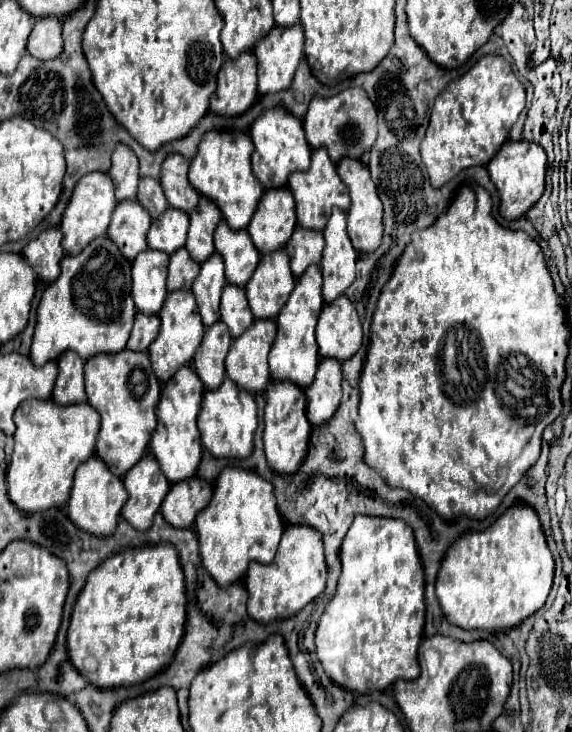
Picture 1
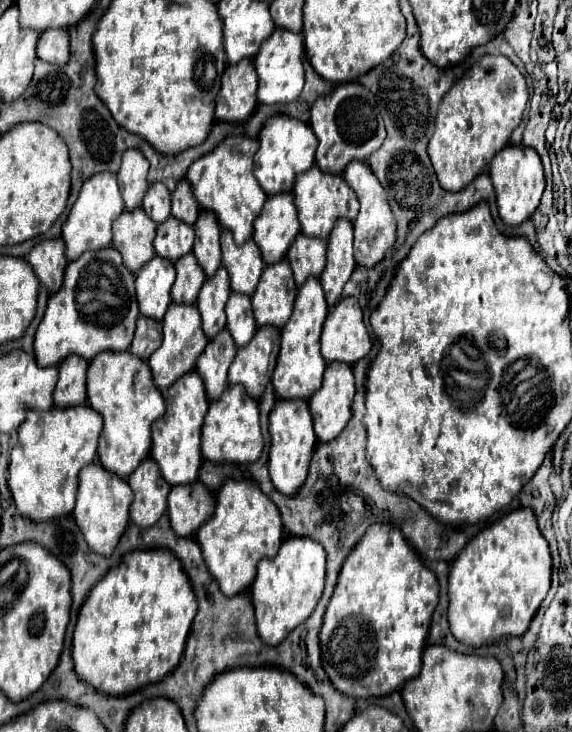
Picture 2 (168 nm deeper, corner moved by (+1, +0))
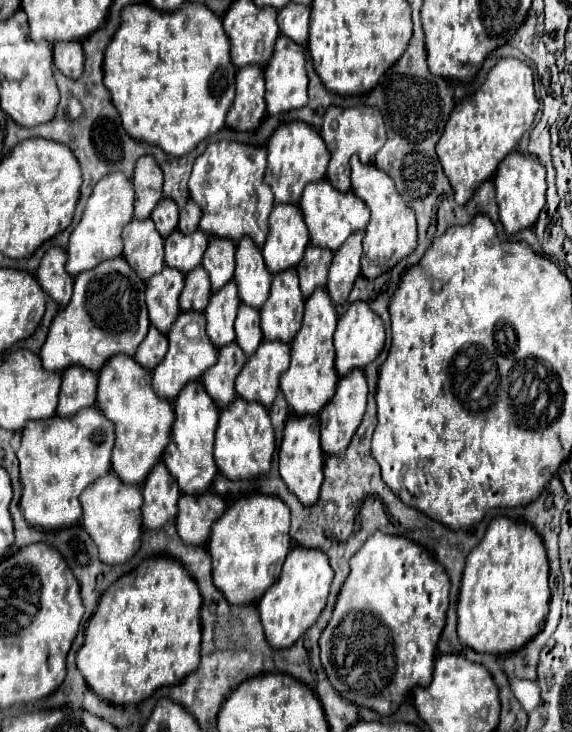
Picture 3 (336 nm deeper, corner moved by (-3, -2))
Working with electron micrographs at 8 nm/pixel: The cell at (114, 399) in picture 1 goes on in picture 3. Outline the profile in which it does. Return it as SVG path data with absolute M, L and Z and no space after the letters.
M113 356L105 368L99 372L99 388L97 388L97 406L101 412L115 424L115 448L113 448L113 470L125 484L141 486L149 468L161 460L165 444L169 444L169 428L173 426L173 406L167 400L155 396L151 386L151 372L141 368L131 356Z

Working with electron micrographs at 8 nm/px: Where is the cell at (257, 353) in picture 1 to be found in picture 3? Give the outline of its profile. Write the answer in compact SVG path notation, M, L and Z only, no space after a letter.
M263 340L237 376L237 394L271 408L279 390L279 376L289 368L289 360L289 344Z

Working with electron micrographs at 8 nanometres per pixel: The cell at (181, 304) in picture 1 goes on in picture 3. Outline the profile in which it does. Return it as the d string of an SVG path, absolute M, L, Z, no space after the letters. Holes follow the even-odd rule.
M181 312L177 322L173 324L171 332L167 334L167 338L169 338L169 352L163 358L163 362L153 370L153 390L157 392L157 396L161 396L165 400L175 400L177 394L181 392L181 388L187 382L199 380L203 376L203 372L217 362L217 348L207 338L207 334L205 334L205 316L199 314L199 312ZM191 322L195 322L199 326L199 334L201 334L199 338L187 338L183 334L183 328Z

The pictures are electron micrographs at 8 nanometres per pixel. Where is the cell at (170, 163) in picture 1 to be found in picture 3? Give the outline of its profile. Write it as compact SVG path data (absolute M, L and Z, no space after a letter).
M189 200L187 206L179 214L179 230L183 234L193 234L197 230L199 218L201 218L201 208L197 208L197 204L193 204L193 200Z

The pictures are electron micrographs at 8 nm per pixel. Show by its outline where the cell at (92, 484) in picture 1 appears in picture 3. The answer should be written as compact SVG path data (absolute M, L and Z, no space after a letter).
M109 472L105 478L99 478L85 488L79 500L83 506L83 528L97 544L101 562L123 564L131 560L141 548L141 488L123 484L115 472Z

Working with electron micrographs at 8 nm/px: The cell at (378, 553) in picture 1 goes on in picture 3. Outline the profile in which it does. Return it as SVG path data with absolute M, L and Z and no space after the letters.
M385 532L369 536L351 558L351 572L339 592L333 616L319 638L321 664L333 688L357 706L385 716L397 712L403 698L415 686L425 686L431 680L437 642L449 608L449 588L451 584L445 568L419 544Z

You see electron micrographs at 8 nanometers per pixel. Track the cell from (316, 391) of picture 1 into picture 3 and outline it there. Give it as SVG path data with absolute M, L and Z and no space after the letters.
M351 370L347 376L339 378L337 384L337 392L331 398L331 402L321 410L319 420L321 420L321 448L325 454L333 454L333 456L343 456L353 434L357 432L363 414L365 414L365 406L367 406L367 380L363 370Z

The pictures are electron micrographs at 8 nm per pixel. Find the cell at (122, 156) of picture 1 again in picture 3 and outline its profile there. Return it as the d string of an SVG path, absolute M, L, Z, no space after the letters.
M141 156L133 176L135 184L135 218L147 220L163 198L163 172L153 156Z

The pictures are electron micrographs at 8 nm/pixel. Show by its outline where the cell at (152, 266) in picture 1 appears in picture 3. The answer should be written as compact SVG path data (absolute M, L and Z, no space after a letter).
M165 266L163 272L155 274L147 282L145 302L149 308L149 320L159 332L169 332L173 320L181 314L179 308L179 294L183 290L185 276L175 268Z

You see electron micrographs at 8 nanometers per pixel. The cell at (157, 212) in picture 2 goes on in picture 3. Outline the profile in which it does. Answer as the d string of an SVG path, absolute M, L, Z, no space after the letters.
M163 198L163 200L155 206L151 218L153 218L159 234L165 238L165 236L169 236L169 232L175 232L175 228L177 228L179 208L177 208L177 204L175 204L171 198Z

